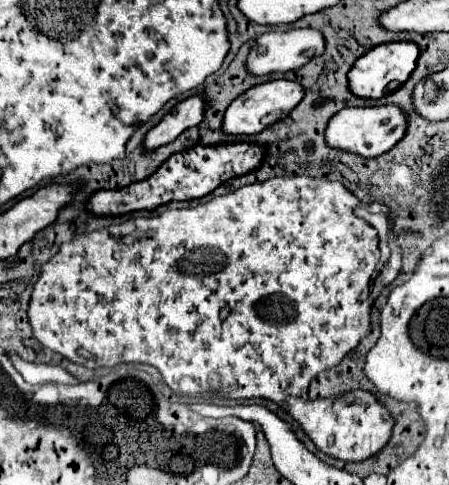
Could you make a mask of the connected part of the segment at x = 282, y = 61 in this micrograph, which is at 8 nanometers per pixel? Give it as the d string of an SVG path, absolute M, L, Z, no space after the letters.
M291 29L291 31L269 31L261 35L255 43L255 47L249 53L247 67L253 75L267 75L267 73L285 73L303 67L309 63L309 59L323 55L325 51L325 39L319 35L317 29Z

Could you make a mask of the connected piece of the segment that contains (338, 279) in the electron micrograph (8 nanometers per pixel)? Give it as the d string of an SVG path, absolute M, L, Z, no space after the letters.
M305 175L295 177L273 177L263 183L245 185L233 193L215 197L209 203L197 205L193 209L169 209L155 217L141 217L131 219L121 225L111 225L101 231L93 231L85 237L77 237L61 245L61 249L41 267L41 275L33 285L31 301L29 301L29 323L37 341L51 351L61 353L71 363L85 365L89 369L101 367L115 367L119 363L147 363L159 369L165 383L177 391L177 381L181 377L195 379L201 389L213 393L217 397L227 399L249 399L261 397L269 399L281 407L285 407L291 417L301 425L301 429L311 437L315 447L325 455L331 455L341 461L363 461L379 453L387 441L391 439L393 431L393 417L385 405L377 399L375 403L357 403L359 409L339 409L333 399L315 399L311 401L307 395L311 379L343 361L343 357L359 345L359 341L371 331L371 307L373 301L369 297L369 283L379 261L379 237L377 229L367 223L363 217L357 215L355 207L363 203L343 185L337 181L327 179L313 179Z

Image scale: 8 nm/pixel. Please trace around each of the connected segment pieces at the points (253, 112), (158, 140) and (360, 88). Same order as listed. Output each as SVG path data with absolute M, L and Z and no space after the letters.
M275 79L275 81L267 81L261 85L251 87L249 91L245 91L243 95L239 95L227 109L225 119L223 119L223 129L225 133L231 135L253 135L265 129L265 117L271 113L281 113L281 119L287 117L297 103L301 103L305 95L305 89L301 87L301 83L297 81L287 81L287 79Z
M193 95L193 97L177 103L173 107L173 111L167 113L165 119L147 133L145 147L157 149L161 145L167 145L173 139L177 139L185 129L201 123L201 119L205 115L205 105L207 105L205 95Z
M397 41L397 43L383 43L373 47L369 53L357 59L353 69L349 71L349 87L357 97L365 99L379 99L397 87L401 87L409 75L413 73L419 57L419 47L413 41Z

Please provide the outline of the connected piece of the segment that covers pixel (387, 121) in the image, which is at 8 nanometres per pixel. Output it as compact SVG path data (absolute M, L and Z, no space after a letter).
M381 105L381 107L345 107L341 109L327 125L325 139L331 147L345 149L357 153L361 157L377 157L395 147L397 141L405 137L407 115L397 105Z

